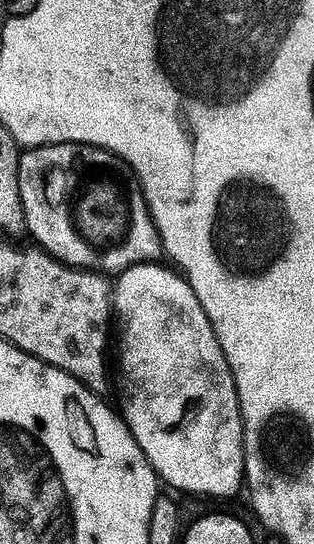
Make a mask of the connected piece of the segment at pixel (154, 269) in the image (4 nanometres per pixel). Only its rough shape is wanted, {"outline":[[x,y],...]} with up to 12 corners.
{"outline":[[161,263],[113,285],[123,420],[162,482],[245,484],[231,367]]}

